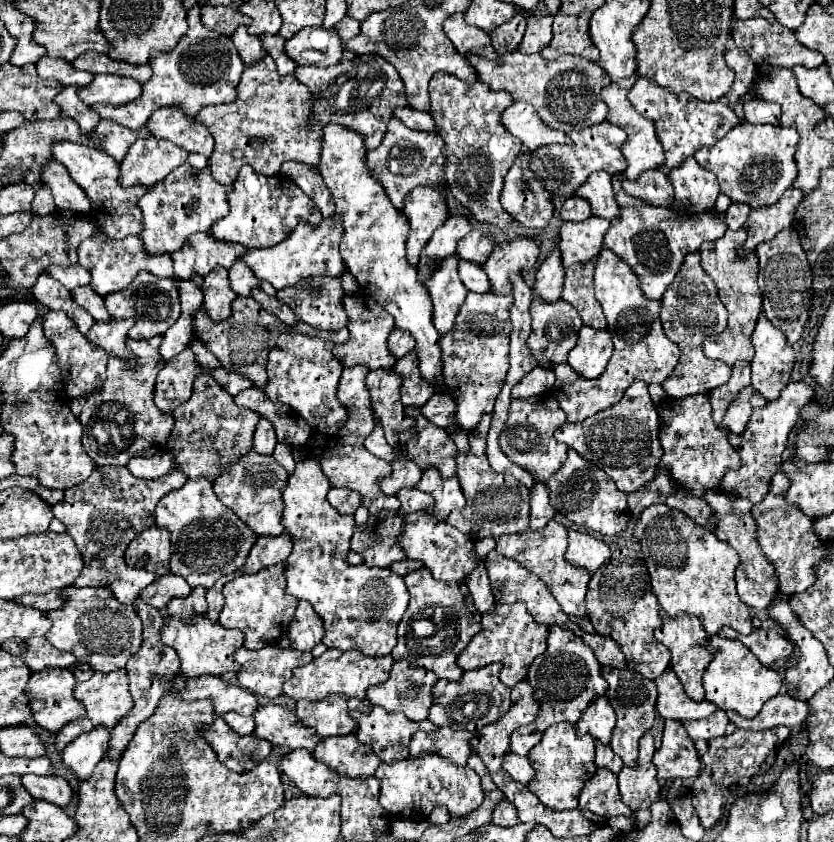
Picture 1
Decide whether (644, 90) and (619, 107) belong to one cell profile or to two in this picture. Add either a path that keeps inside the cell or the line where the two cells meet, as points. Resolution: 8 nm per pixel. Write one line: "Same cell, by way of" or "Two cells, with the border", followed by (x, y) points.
Two cells, with the border (637, 77), (636, 83), (628, 92), (628, 100), (634, 105), (638, 114), (654, 121), (656, 134), (665, 154), (664, 163), (658, 166), (657, 169)

